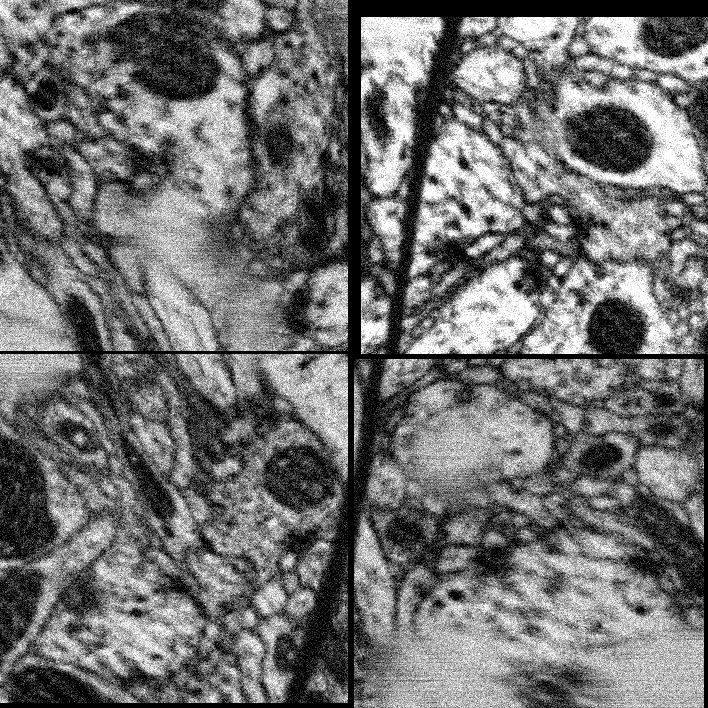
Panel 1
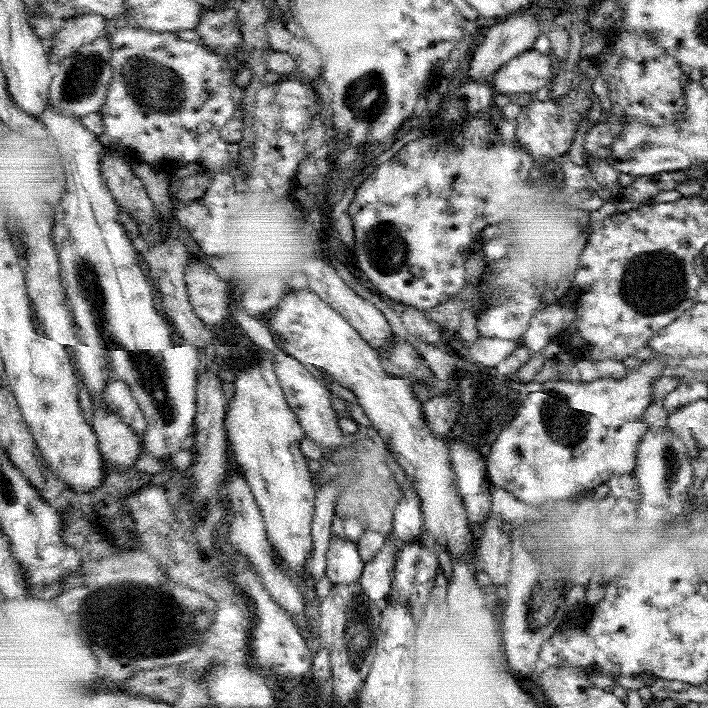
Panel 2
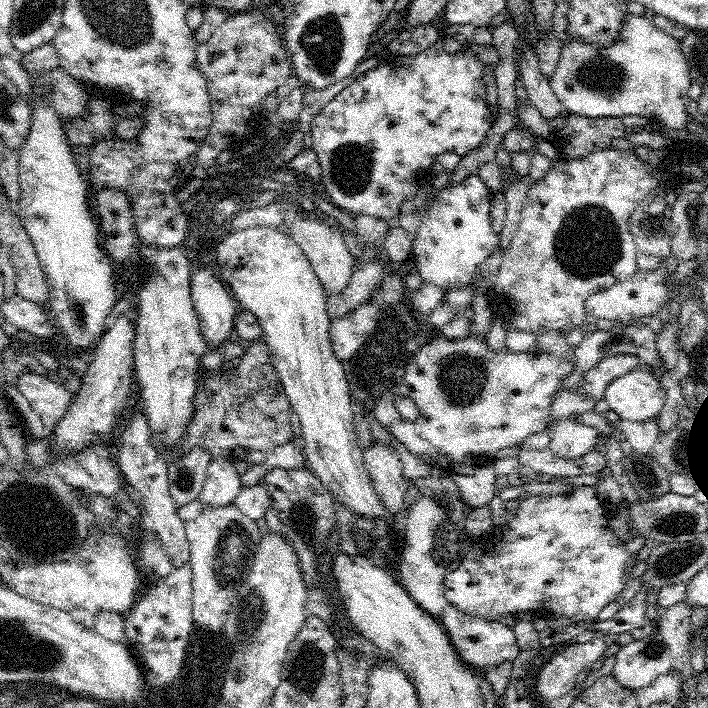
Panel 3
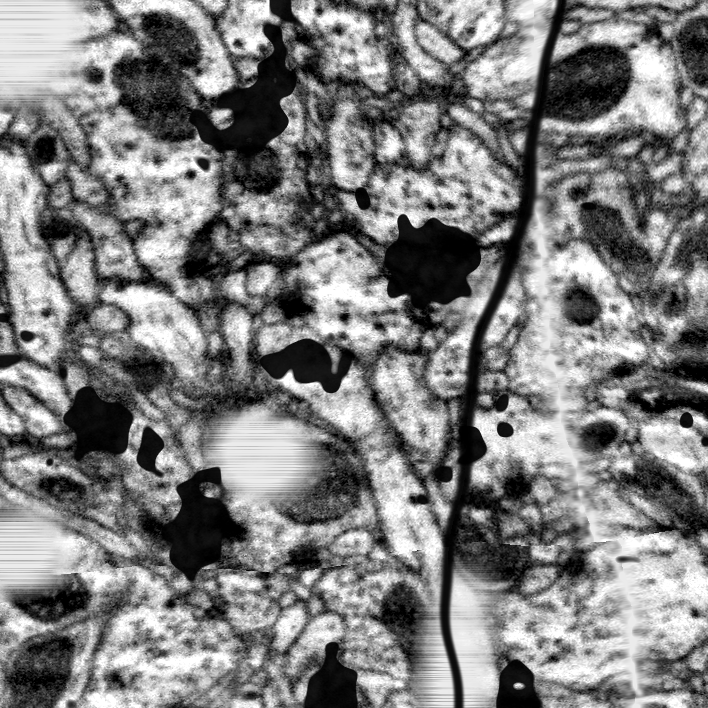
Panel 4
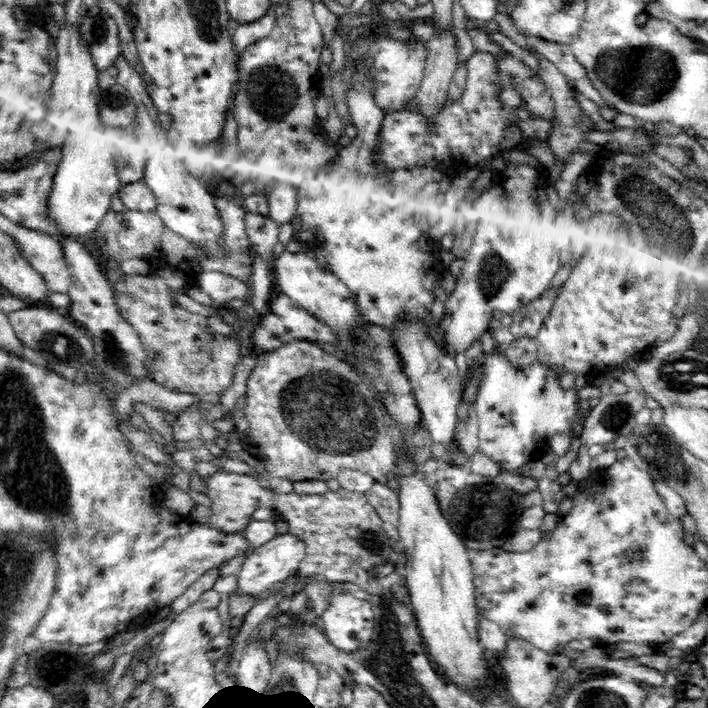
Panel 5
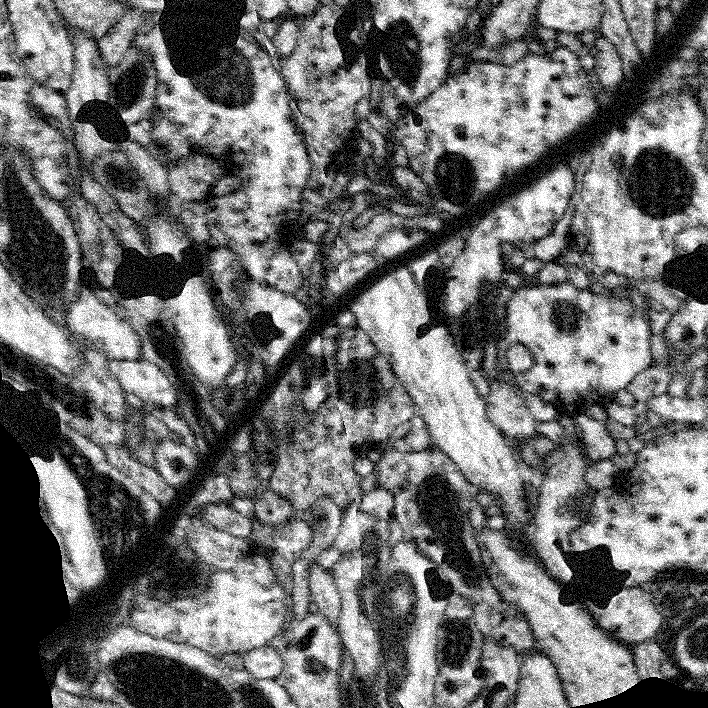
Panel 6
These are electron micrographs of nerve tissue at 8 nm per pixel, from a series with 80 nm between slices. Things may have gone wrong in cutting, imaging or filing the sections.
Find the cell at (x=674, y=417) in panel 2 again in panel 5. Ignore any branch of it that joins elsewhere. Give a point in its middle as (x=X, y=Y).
(x=701, y=433)

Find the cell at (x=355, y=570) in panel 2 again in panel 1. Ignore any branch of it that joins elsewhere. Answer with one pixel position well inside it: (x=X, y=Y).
(x=272, y=600)

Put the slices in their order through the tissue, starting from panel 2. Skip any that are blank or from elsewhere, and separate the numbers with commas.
2, 3, 6, 1, 4, 5

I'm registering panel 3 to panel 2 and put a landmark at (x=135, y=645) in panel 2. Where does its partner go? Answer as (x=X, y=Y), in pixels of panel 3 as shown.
(x=37, y=545)

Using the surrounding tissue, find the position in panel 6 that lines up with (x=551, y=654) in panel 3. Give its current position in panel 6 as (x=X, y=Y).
(x=700, y=615)

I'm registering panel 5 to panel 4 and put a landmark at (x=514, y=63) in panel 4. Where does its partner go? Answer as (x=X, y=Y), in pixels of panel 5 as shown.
(x=558, y=14)

